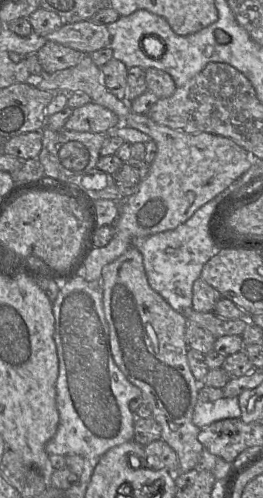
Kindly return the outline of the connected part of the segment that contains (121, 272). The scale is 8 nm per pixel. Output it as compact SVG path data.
M135 246L103 267L101 289L113 360L127 380L142 391L153 419L161 426L161 440L176 452L179 473L186 473L194 469L204 451L198 441L201 429L192 422L200 384L188 364L187 319L150 287L143 256Z

